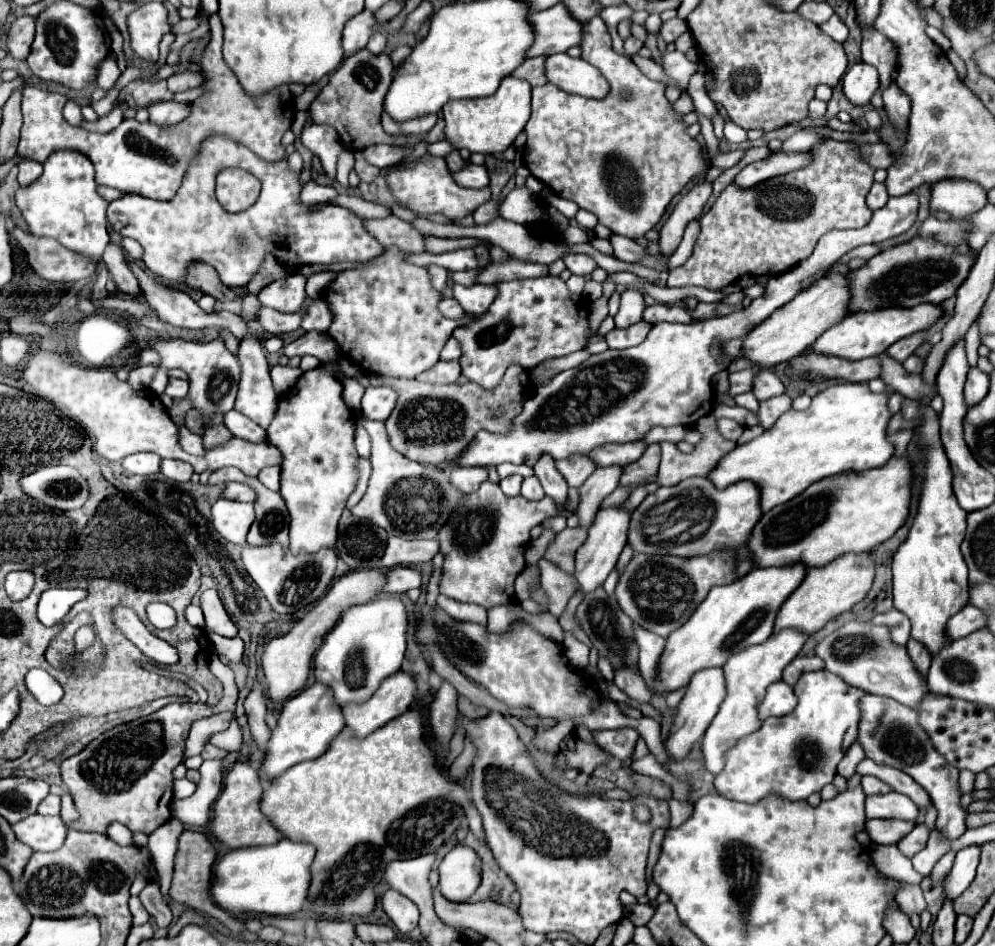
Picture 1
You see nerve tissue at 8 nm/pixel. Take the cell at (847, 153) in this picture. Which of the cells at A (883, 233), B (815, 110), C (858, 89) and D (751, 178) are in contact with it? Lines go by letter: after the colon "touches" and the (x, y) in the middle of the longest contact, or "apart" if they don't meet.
A: touches (819, 239)
B: apart
C: apart
D: touches (774, 175)

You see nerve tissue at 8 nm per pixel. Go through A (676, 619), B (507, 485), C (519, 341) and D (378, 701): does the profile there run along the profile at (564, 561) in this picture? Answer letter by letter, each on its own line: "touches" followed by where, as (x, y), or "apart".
A: apart
B: apart
C: apart
D: apart

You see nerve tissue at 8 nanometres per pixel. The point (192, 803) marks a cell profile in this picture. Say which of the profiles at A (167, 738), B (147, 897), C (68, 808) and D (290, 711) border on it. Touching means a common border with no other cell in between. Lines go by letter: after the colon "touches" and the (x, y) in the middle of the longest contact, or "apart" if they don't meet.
A: touches (169, 807)
B: apart
C: apart
D: apart

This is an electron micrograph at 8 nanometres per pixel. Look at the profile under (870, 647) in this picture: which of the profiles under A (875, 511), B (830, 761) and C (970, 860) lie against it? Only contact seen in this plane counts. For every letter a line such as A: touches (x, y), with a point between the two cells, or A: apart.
A: apart
B: touches (845, 680)
C: apart

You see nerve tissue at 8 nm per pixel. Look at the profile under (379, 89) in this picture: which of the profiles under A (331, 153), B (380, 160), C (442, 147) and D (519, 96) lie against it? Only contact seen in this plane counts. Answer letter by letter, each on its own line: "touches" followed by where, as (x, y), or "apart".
A: touches (333, 127)
B: touches (385, 143)
C: touches (436, 141)
D: touches (444, 127)

